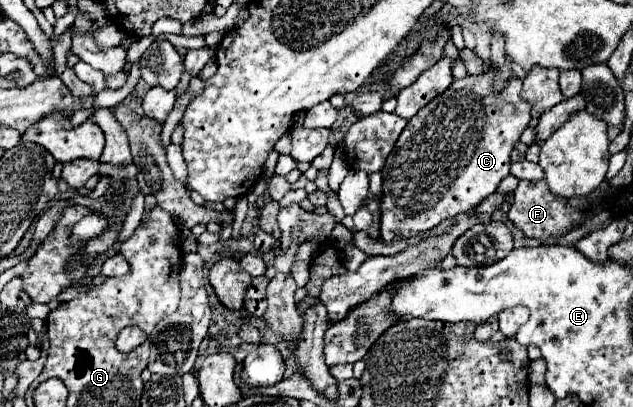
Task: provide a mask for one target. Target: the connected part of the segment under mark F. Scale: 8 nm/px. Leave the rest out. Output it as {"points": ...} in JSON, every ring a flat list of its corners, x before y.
{"points":[[519,180,519,186,513,192,513,206,507,216,517,228,525,232,525,236,537,238,537,240,559,238,565,232,569,232,573,224,585,218,585,214,569,208,567,200,559,200,559,196,551,196,545,180]]}

